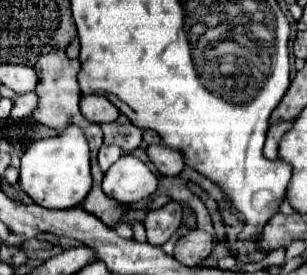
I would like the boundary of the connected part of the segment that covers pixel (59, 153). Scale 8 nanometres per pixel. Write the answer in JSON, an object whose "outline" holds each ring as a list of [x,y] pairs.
{"outline":[[[77,125],[67,127],[59,137],[39,139],[21,157],[21,191],[25,191],[37,205],[49,209],[69,209],[79,205],[91,189],[89,145]]]}

